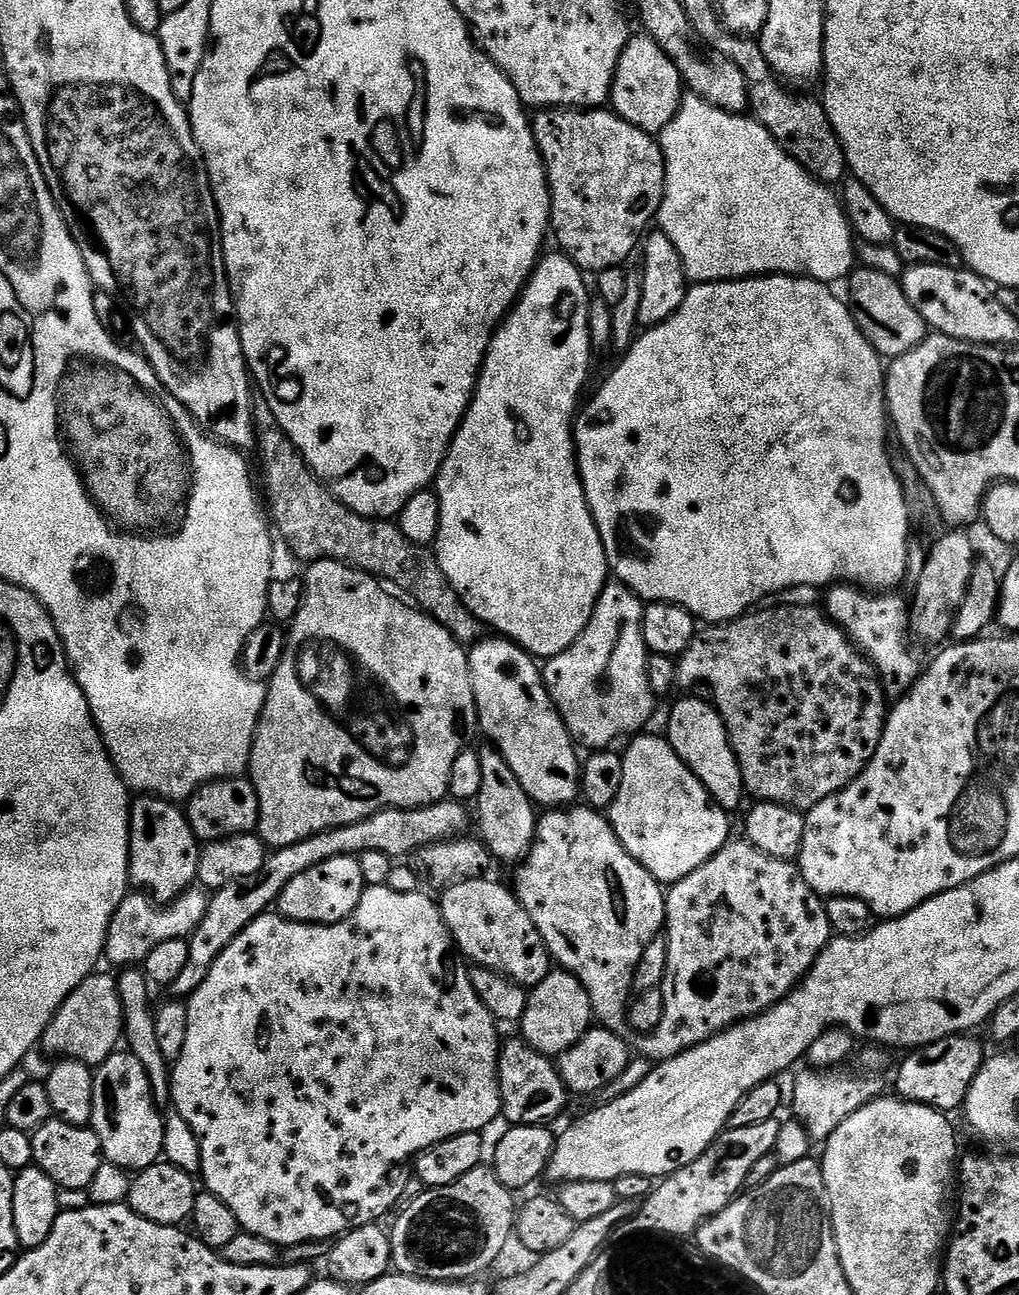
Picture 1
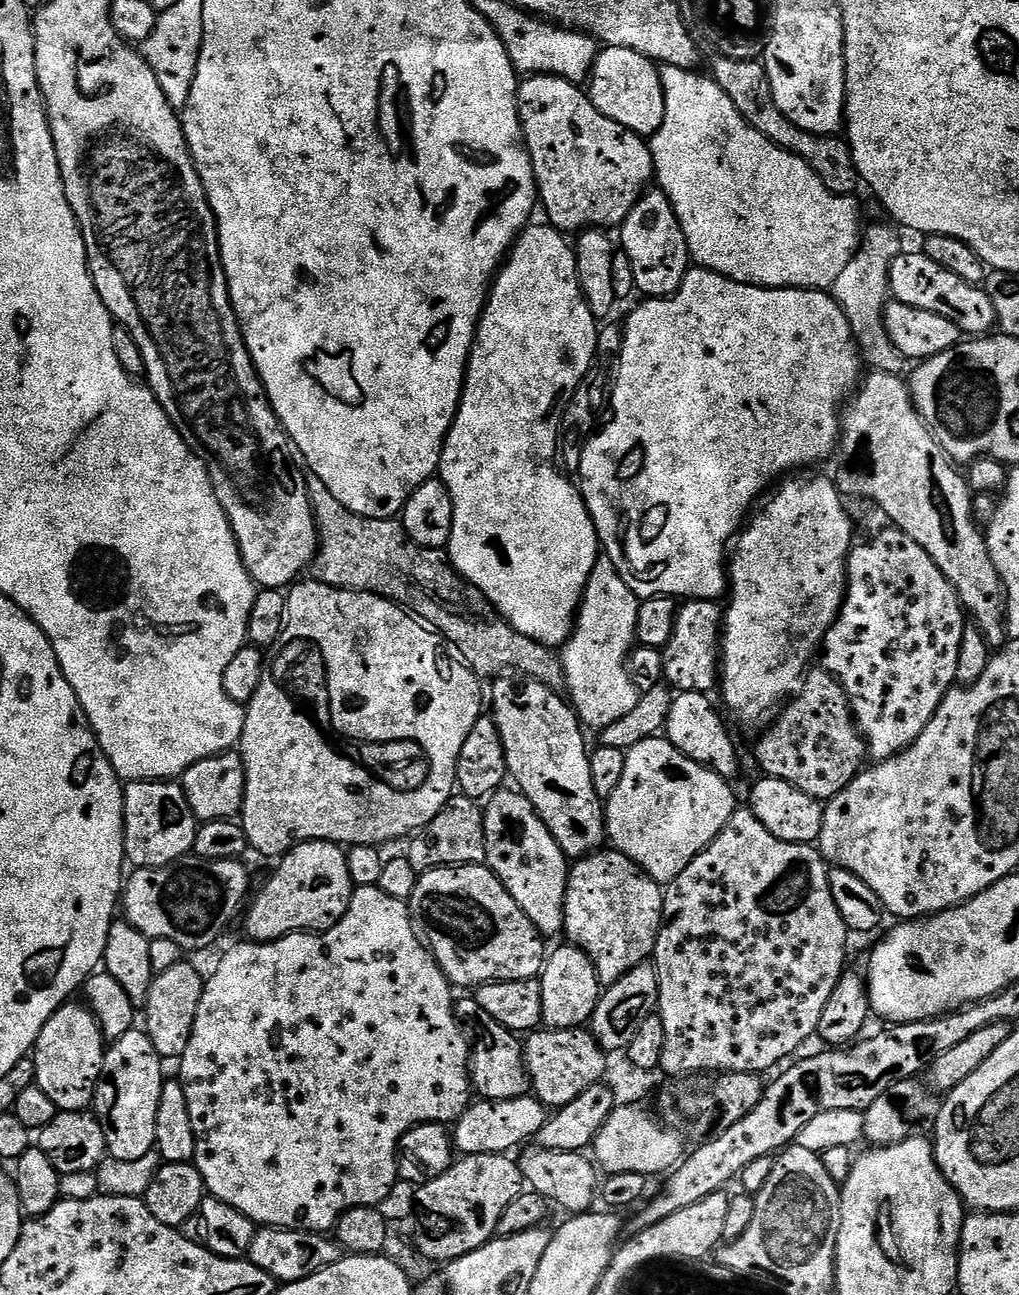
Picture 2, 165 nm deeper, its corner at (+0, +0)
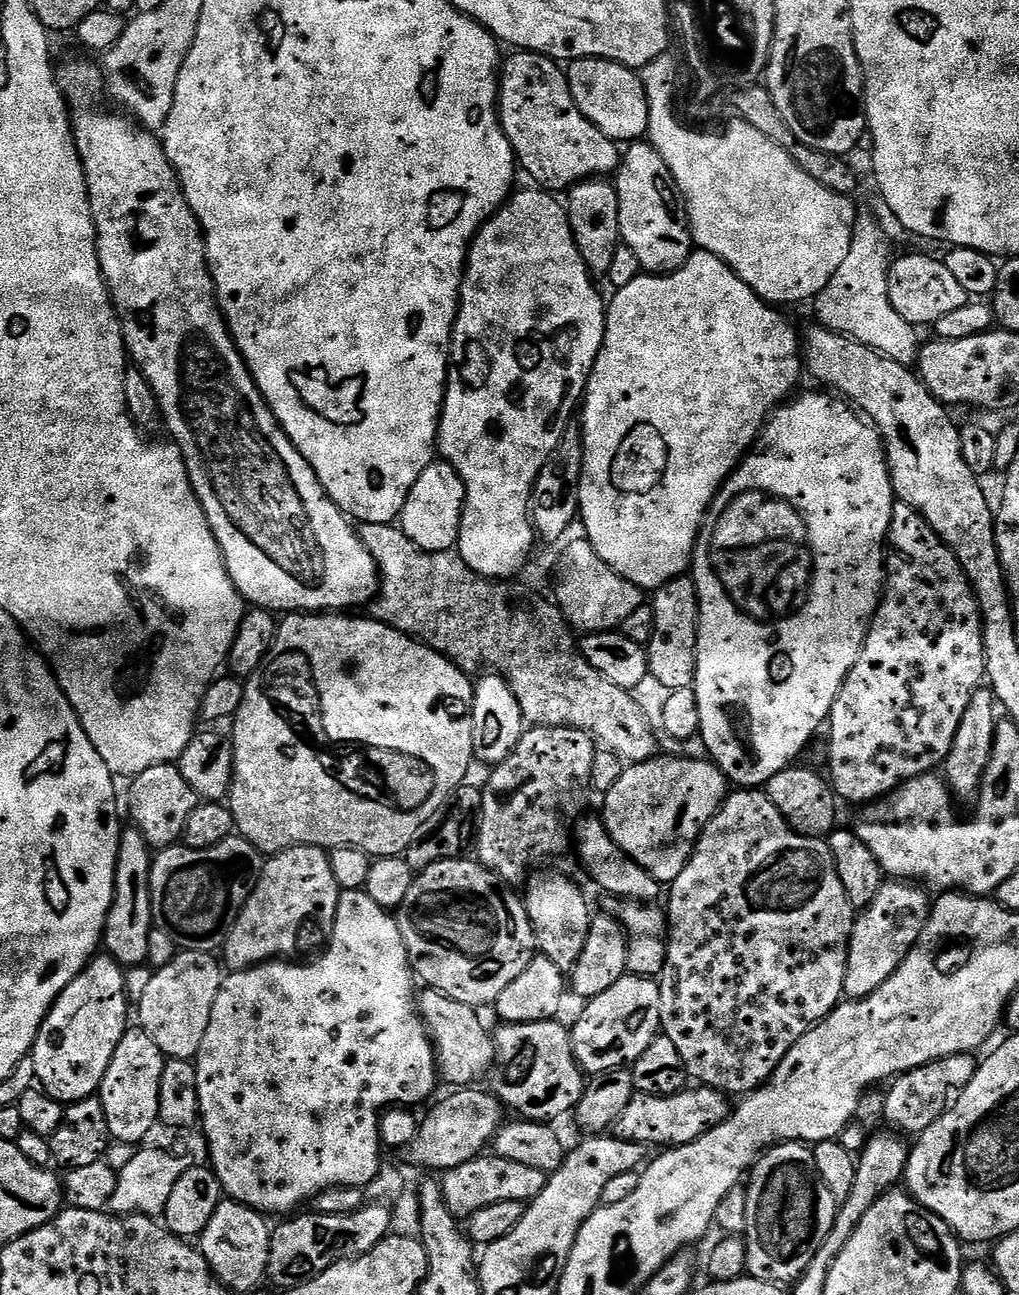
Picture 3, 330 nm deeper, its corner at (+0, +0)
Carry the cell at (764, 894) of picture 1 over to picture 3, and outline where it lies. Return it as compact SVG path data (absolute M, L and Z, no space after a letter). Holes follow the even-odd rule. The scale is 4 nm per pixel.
M736 790L724 797L724 803L710 818L710 822L702 830L696 840L696 847L688 857L682 874L673 882L666 892L666 915L668 917L668 962L662 973L660 989L660 1032L678 1049L684 1069L696 1082L708 1072L709 1081L716 1082L720 1072L732 1072L732 1088L739 1094L755 1092L757 1088L767 1084L768 1079L778 1070L782 1058L790 1054L790 1050L816 1024L825 1020L836 1005L841 1003L846 982L846 966L848 965L848 947L852 937L852 927L856 925L857 909L853 908L850 898L846 898L846 890L842 890L842 878L838 878L838 870L834 866L832 851L827 839L818 836L804 836L795 832L778 814L778 806L770 802L767 791Z

